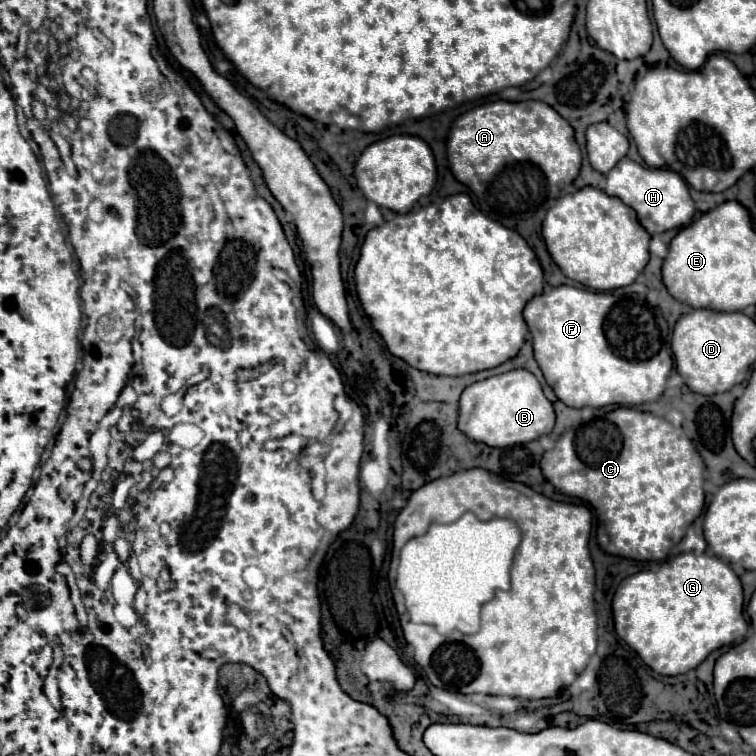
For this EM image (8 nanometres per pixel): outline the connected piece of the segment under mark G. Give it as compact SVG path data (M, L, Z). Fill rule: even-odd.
M680 553L652 568L626 577L612 599L616 633L642 657L642 661L660 675L680 675L696 669L712 651L730 645L736 635L746 635L748 623L742 617L744 593L738 575L728 563L714 555Z

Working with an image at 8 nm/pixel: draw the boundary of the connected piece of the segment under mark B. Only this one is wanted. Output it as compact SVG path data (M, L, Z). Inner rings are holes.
M514 369L472 383L464 389L460 397L458 427L470 439L490 447L512 447L550 433L554 429L554 409L544 397L538 379L526 369Z

